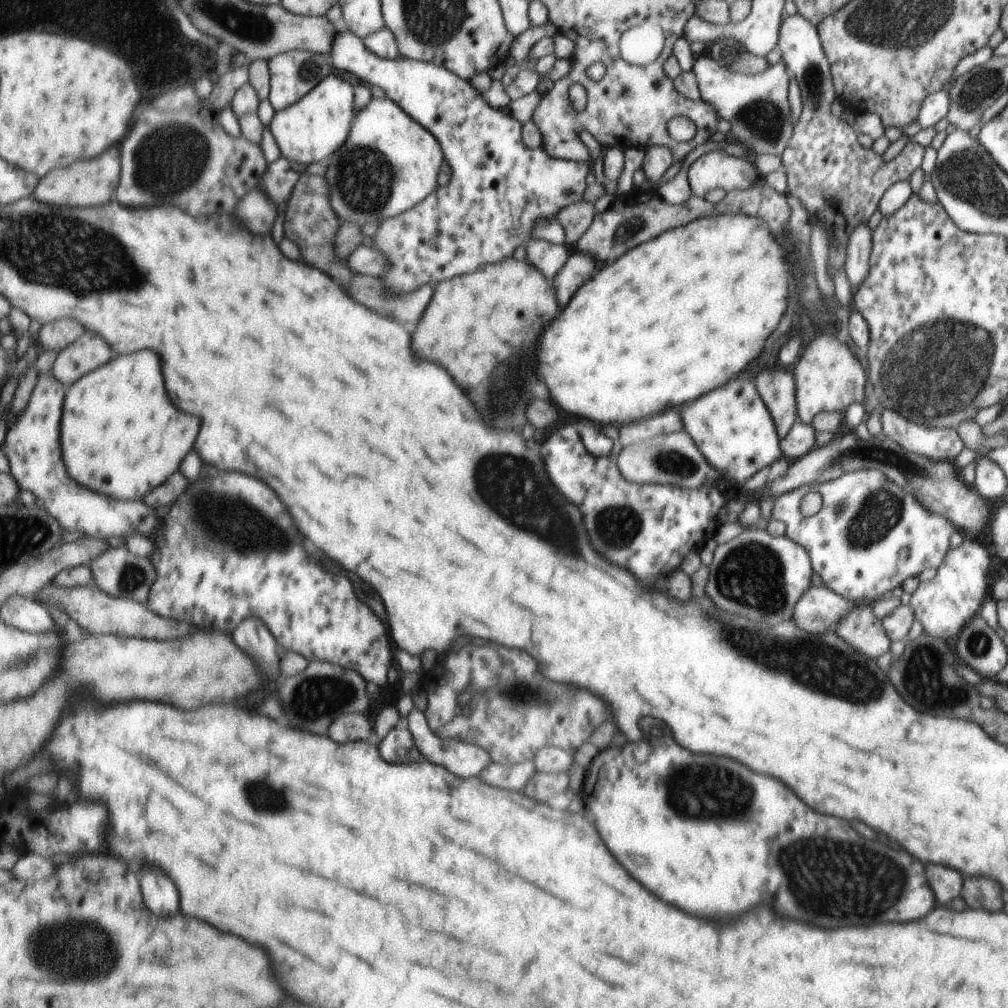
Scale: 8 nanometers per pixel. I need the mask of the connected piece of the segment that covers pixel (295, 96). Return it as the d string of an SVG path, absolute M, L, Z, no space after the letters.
M294 50L277 55L269 61L271 67L272 93L271 103L275 111L286 111L299 104L306 96L309 96L318 86L321 86L330 74L332 74L332 56L312 53L306 50Z

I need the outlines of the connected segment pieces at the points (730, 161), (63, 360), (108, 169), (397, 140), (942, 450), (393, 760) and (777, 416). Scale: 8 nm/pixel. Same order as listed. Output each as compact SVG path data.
M708 152L692 164L688 183L695 196L704 196L712 188L745 190L756 178L754 164L748 158L726 155L724 152Z
M88 332L60 352L53 372L69 389L84 376L108 364L114 358L114 348L100 334Z
M114 148L110 156L100 156L98 160L84 160L82 164L74 164L70 168L60 168L41 178L35 191L36 200L52 206L104 206L117 198L123 176L123 156L120 148Z
M372 98L364 110L358 112L358 124L354 124L354 136L332 158L326 176L332 186L332 208L345 222L364 226L370 222L392 219L414 208L438 189L438 174L444 164L442 148L438 140L424 126L415 122L396 102L386 98Z
M879 407L882 434L896 441L908 452L954 464L954 459L965 447L957 430L916 424L892 408Z
M407 719L401 721L388 731L388 734L379 742L378 748L382 756L390 760L390 764L410 764L420 760L420 752L414 746L414 739L407 727Z
M780 365L778 370L764 370L756 380L758 392L772 413L778 432L784 438L797 419L794 376Z

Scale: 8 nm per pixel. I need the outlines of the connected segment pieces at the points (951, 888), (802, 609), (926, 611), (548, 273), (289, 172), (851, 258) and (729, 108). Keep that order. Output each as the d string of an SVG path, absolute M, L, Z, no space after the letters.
M928 864L926 876L929 877L929 886L934 888L934 896L938 896L938 904L948 904L962 892L962 874L948 868L948 866L938 866L938 864Z
M812 586L800 600L794 604L794 618L806 628L806 632L824 634L833 631L836 624L856 608L854 600L846 600L828 587Z
M964 537L960 546L945 556L944 562L937 568L936 576L931 580L920 581L918 588L911 594L909 605L914 610L914 618L924 626L925 634L938 636L942 640L954 638L979 613L982 603L986 600L986 592L989 590L986 580L991 562L992 555L982 542L976 538Z
M534 237L530 238L526 245L527 261L550 280L560 274L561 268L565 266L573 253L573 250L565 244L552 244L550 241Z
M283 157L279 162L269 166L264 183L260 184L260 189L268 193L279 208L280 204L292 198L301 176L298 170L294 170L291 160Z
M858 224L846 244L844 268L852 288L856 289L870 272L869 258L872 252L870 226Z
M707 51L695 56L694 61L692 71L697 75L701 100L714 110L719 120L730 122L729 137L748 149L750 156L782 156L794 132L788 102L790 78L786 66L780 62L760 73L746 75L717 64Z

